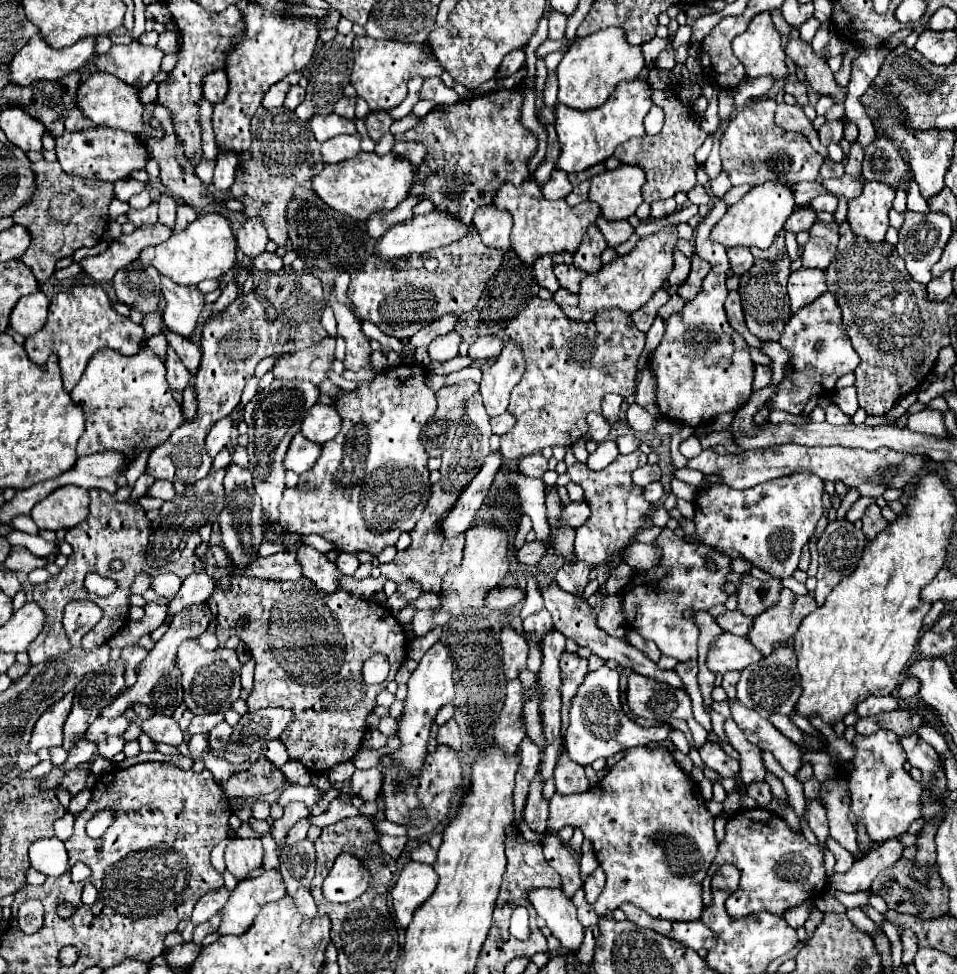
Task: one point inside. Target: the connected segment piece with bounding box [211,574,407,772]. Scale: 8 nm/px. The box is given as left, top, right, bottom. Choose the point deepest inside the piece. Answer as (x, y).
(309, 644)

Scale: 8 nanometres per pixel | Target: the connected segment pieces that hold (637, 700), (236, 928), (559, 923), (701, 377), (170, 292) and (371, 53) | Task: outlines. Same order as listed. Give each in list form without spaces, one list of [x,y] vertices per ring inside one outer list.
[[[633,672],[627,686],[629,708],[635,716],[649,720],[689,720],[693,718],[691,698],[685,690],[673,688],[665,682],[651,680]]]
[[[265,870],[257,878],[241,880],[221,910],[223,922],[218,928],[219,934],[241,934],[253,924],[255,916],[267,902],[281,900],[283,896],[285,884],[279,870]]]
[[[539,888],[529,894],[531,906],[547,922],[551,934],[561,942],[563,948],[577,954],[583,944],[583,926],[575,916],[575,906],[561,890]]]
[[[713,198],[711,212],[701,220],[695,230],[695,254],[711,264],[711,272],[703,280],[701,292],[689,300],[681,312],[671,314],[665,320],[665,334],[657,350],[649,358],[649,370],[657,380],[657,404],[661,414],[673,420],[681,420],[693,428],[705,424],[721,412],[735,410],[751,396],[751,382],[755,362],[751,360],[747,342],[735,334],[725,316],[725,278],[729,270],[727,250],[719,242],[711,240],[713,226],[725,216],[727,204],[723,198]]]
[[[161,276],[161,292],[167,302],[163,312],[167,328],[189,338],[203,310],[203,294],[197,290],[197,286],[179,286],[163,276]]]
[[[357,36],[353,40],[355,64],[351,70],[351,84],[357,96],[367,100],[371,110],[389,110],[401,104],[407,96],[407,82],[413,76],[441,76],[445,70],[433,54],[427,54],[423,42],[395,42],[395,40],[375,40],[369,36]]]

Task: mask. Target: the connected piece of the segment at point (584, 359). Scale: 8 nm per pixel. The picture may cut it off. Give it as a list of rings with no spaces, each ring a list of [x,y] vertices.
[[[535,296],[529,306],[507,324],[507,336],[521,344],[527,362],[527,370],[521,382],[513,388],[509,404],[509,412],[517,418],[517,424],[501,438],[501,454],[507,460],[539,454],[545,446],[573,446],[587,434],[587,414],[601,414],[601,400],[607,392],[615,392],[627,398],[635,390],[633,380],[637,374],[637,358],[645,346],[645,334],[633,326],[631,318],[623,310],[599,310],[591,322],[577,322],[567,318],[565,312],[561,312],[561,306],[553,302],[553,298],[541,300]]]

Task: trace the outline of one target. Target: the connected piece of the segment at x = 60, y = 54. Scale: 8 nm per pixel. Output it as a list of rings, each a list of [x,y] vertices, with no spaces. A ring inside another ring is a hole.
[[[33,36],[19,52],[17,56],[13,58],[13,62],[9,62],[11,66],[11,82],[15,84],[21,84],[21,86],[27,86],[35,80],[61,80],[63,76],[67,76],[69,72],[75,72],[79,70],[85,62],[91,60],[91,56],[95,56],[95,38],[89,36],[89,38],[83,38],[81,42],[69,46],[69,48],[61,48],[61,50],[55,50],[51,48],[49,44],[45,44],[45,40],[39,36]]]

